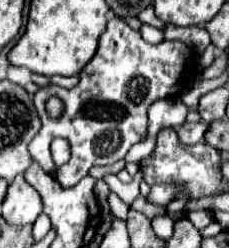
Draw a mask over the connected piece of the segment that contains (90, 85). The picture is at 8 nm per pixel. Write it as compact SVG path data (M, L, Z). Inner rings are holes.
M120 17L108 21L106 31L100 37L100 45L92 61L82 69L80 81L72 89L48 85L38 89L34 95L36 111L42 119L40 133L30 143L30 155L44 171L56 169L56 179L64 187L76 185L84 179L94 165L112 165L128 153L128 149L144 139L148 127L148 107L156 99L180 95L180 91L192 81L196 73L196 55L192 49L180 41L162 41L150 45L142 35ZM58 97L64 103L60 117L50 117L46 113L46 101ZM54 137L62 137L70 143L70 161L56 167L50 155L50 143Z

